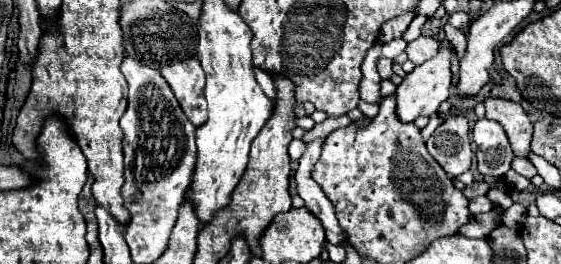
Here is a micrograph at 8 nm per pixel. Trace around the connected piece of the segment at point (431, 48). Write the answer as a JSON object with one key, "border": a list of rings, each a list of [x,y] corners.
{"border":[[[420,36],[420,38],[416,38],[414,42],[408,44],[406,54],[408,54],[408,60],[412,60],[414,64],[422,64],[422,62],[426,62],[428,58],[436,56],[440,46],[442,46],[440,40],[428,38],[428,36]]]}

